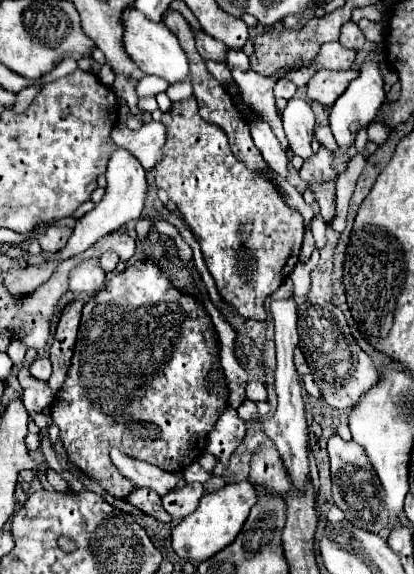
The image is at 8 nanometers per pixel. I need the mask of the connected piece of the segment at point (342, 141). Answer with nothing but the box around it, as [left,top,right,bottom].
[329,54,385,160]

